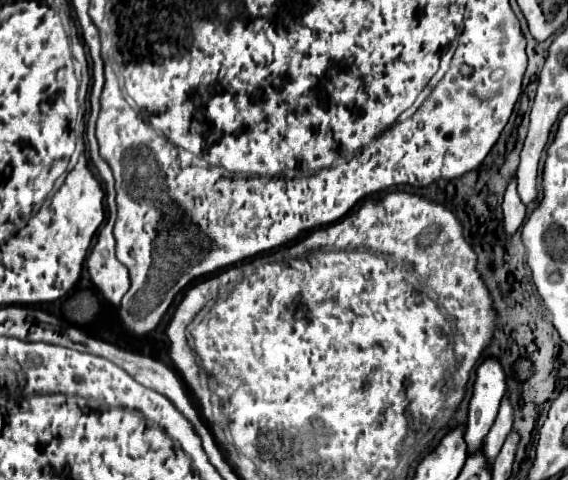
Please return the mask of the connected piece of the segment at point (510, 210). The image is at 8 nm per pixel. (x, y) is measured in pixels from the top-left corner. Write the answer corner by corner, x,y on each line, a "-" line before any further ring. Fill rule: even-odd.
513,177
509,181
501,207
503,207
503,215
505,215
505,221
503,221
505,223
505,233
511,235
511,233
515,233
515,229
525,219
525,205
521,203
519,193
517,193
517,177

